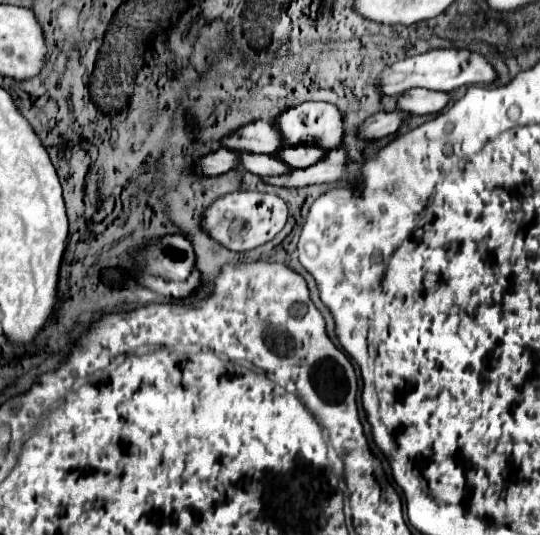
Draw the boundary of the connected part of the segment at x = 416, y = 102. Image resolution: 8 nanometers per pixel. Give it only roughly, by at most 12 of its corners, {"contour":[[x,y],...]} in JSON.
{"contour":[[427,89],[405,91],[397,111],[409,115],[439,113],[449,93]]}

